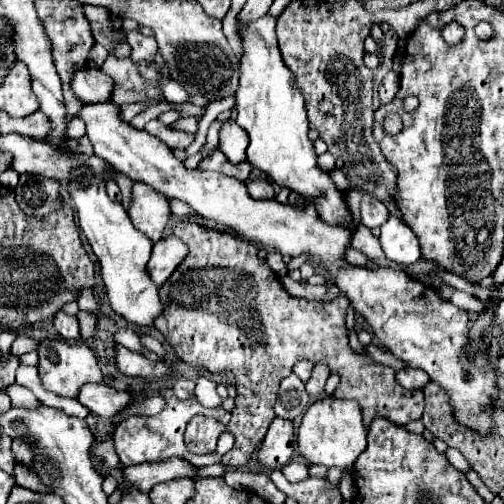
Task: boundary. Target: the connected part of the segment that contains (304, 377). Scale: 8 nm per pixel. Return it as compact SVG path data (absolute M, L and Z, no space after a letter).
M302 360L298 362L294 367L293 367L293 372L300 377L300 379L306 383L308 379L311 377L313 369L313 363L307 360Z

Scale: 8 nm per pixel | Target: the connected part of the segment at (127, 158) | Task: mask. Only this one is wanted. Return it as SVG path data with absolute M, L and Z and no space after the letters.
M112 101L82 105L80 119L84 119L84 123L86 123L86 137L90 139L94 153L98 157L102 157L106 163L110 163L116 171L126 173L134 181L148 183L152 189L156 189L158 193L162 193L168 199L180 199L180 201L188 203L198 215L212 219L218 225L224 225L228 229L234 229L240 237L244 237L256 245L276 249L282 255L290 255L290 257L308 257L308 255L318 257L318 261L320 261L318 265L328 273L330 281L350 299L354 311L360 313L368 321L368 327L378 337L378 341L390 353L394 353L398 359L402 359L408 367L418 367L418 369L426 371L432 381L436 381L440 387L444 387L450 393L450 403L454 405L456 417L462 425L482 431L482 433L492 429L492 419L484 409L492 407L492 401L496 399L496 375L494 375L494 369L486 361L488 353L480 353L474 357L466 357L462 353L462 347L468 337L468 313L464 309L454 307L450 301L442 299L436 289L432 289L416 279L410 279L410 275L406 275L404 271L396 271L390 267L368 269L368 267L348 263L344 259L344 255L351 246L350 227L328 225L318 215L318 209L314 207L314 203L302 201L300 205L290 205L290 203L282 205L276 199L272 199L272 201L260 199L258 201L258 199L250 197L250 193L246 191L246 185L238 179L232 179L232 177L226 177L226 175L220 175L214 171L200 171L200 169L186 171L182 161L178 161L172 155L172 151L166 147L166 143L162 143L158 137L154 137L146 131L138 131L130 123L126 123L120 117L120 107Z

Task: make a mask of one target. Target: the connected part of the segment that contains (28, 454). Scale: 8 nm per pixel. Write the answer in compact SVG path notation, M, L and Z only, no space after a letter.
M14 439L12 441L12 453L16 457L16 463L22 463L22 465L28 465L32 463L32 449L28 443L24 443L22 439Z

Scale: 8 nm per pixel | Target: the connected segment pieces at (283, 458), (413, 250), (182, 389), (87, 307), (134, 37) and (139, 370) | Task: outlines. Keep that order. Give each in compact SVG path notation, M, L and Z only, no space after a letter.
M276 417L260 443L258 463L268 469L282 469L294 451L294 425L288 419Z
M390 215L388 221L382 225L380 245L384 255L396 263L414 263L420 257L420 243L414 231L402 223L400 217Z
M180 378L173 385L172 391L179 399L188 399L194 397L195 384L191 380Z
M82 289L80 295L78 295L78 307L80 311L88 311L88 313L98 313L98 303L92 295L92 289Z
M140 27L136 31L128 31L126 33L126 39L128 43L132 45L132 61L138 63L142 59L148 59L152 61L156 51L158 51L158 45L154 43L154 37L146 37L140 33Z
M116 345L116 369L130 377L150 377L168 373L168 367L164 363L148 361L144 355L134 353L122 345Z

